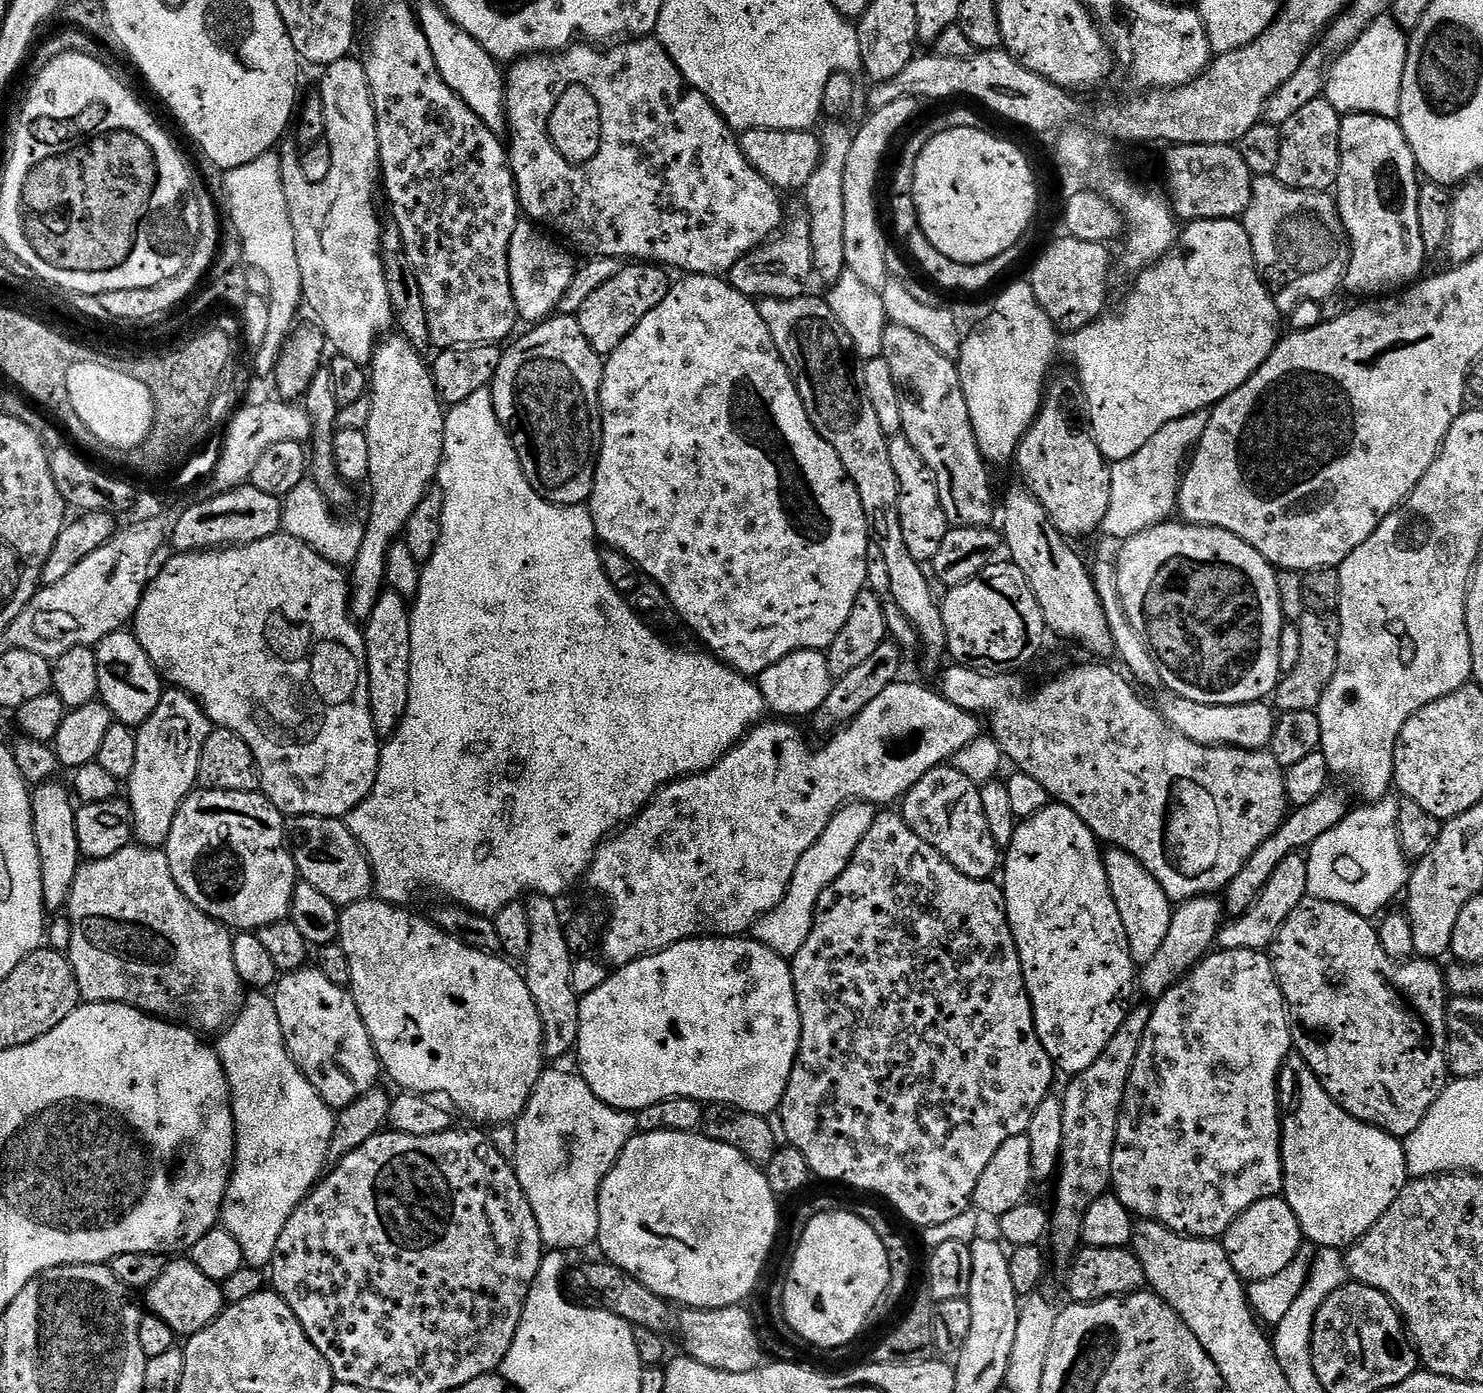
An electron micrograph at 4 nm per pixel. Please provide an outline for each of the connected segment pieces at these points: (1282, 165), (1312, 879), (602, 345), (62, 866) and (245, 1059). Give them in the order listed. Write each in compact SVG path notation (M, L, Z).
M1323 98L1310 102L1298 110L1289 121L1280 128L1282 138L1282 158L1278 158L1278 170L1275 178L1288 188L1297 188L1303 192L1328 192L1335 189L1338 170L1340 169L1340 121L1341 113L1330 106L1330 102Z
M1392 798L1368 802L1360 807L1364 808L1358 809L1357 812L1356 809L1349 811L1344 820L1338 822L1338 826L1334 826L1334 830L1322 834L1322 838L1315 840L1312 847L1307 849L1308 896L1341 904L1362 916L1372 918L1375 917L1375 912L1383 913L1389 907L1387 904L1399 892L1401 895L1405 891L1410 875L1410 860L1400 845L1399 826L1402 808L1399 808Z
M632 262L621 267L620 272L606 282L606 286L598 286L598 290L582 302L578 313L582 334L586 334L586 342L590 342L600 357L608 357L633 332L638 322L642 322L642 318L646 318L646 314L650 314L662 298L666 298L670 287L667 274L663 267L655 263Z
M56 783L35 785L30 792L34 838L38 842L38 854L42 866L42 898L45 913L48 914L65 911L70 890L74 886L82 863L76 825L77 805L74 803L73 793L65 785L64 789L62 785Z
M252 994L249 1000L247 997L246 1003L219 1033L218 1039L220 1061L228 1079L236 1123L236 1157L232 1162L232 1174L228 1177L224 1205L220 1207L220 1220L222 1227L234 1234L238 1246L242 1246L245 1265L249 1269L267 1269L286 1222L316 1187L325 1171L336 1112L320 1097L318 1090L314 1090L310 1081L300 1073L300 1067L292 1061L292 1055L284 1045L276 1001L271 995Z

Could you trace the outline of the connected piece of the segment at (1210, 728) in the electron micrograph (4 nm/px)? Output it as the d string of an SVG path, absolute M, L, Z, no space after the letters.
M1164 694L1158 703L1158 711L1166 723L1178 734L1211 748L1255 748L1264 750L1272 743L1272 735L1278 719L1273 705L1259 704L1203 704L1190 702L1181 696Z

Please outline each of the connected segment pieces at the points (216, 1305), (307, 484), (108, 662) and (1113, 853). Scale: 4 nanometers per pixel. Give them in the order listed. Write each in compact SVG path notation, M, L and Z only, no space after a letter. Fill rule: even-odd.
M191 1259L176 1260L165 1263L162 1270L162 1278L154 1282L146 1290L148 1304L151 1315L162 1318L166 1326L175 1332L177 1337L187 1338L196 1332L201 1332L206 1326L210 1326L216 1321L216 1317L224 1311L226 1299L224 1292L217 1281L206 1278L202 1270L198 1270L192 1265Z
M306 478L302 482L298 482L298 486L294 486L294 490L290 490L290 494L283 497L284 505L284 523L283 531L289 536L298 538L302 542L306 542L306 546L313 548L319 556L326 558L332 564L341 566L351 566L355 564L358 558L358 550L362 550L362 538L364 537L364 524L356 520L343 520L343 515L337 514L328 499L322 494L322 490L318 487L315 480Z
M121 630L102 638L94 648L99 699L119 723L139 726L151 718L162 695L162 681L152 659L131 631Z
M1112 848L1105 851L1103 857L1108 885L1118 906L1122 926L1126 930L1130 954L1137 965L1143 966L1147 960L1154 958L1154 954L1158 954L1158 946L1162 946L1162 941L1166 939L1174 911L1173 901L1168 899L1162 886L1158 886L1156 878L1129 852L1123 852L1121 848Z

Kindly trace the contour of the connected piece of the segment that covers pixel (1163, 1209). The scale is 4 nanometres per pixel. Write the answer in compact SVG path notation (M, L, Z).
M1239 948L1238 950L1216 950L1204 957L1187 976L1176 981L1163 996L1155 1001L1152 1008L1152 1017L1146 1026L1144 1036L1140 1039L1138 1054L1134 1058L1134 1066L1130 1070L1130 1078L1126 1086L1124 1095L1124 1105L1120 1108L1120 1117L1118 1118L1118 1130L1116 1131L1116 1145L1114 1146L1114 1158L1112 1159L1112 1182L1111 1191L1126 1206L1128 1211L1135 1214L1142 1220L1159 1220L1160 1223L1167 1226L1171 1232L1176 1232L1179 1236L1195 1236L1197 1238L1220 1238L1228 1231L1228 1228L1234 1223L1247 1208L1254 1206L1259 1200L1271 1200L1279 1197L1284 1190L1284 1167L1280 1161L1280 1102L1278 1099L1278 1081L1280 1070L1284 1066L1284 1061L1288 1059L1293 1051L1292 1030L1288 1019L1288 1010L1284 1003L1284 995L1280 989L1280 983L1276 980L1276 972L1272 969L1272 961L1263 951L1255 948Z

